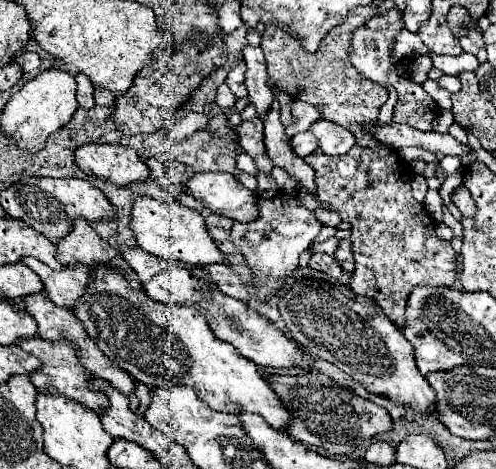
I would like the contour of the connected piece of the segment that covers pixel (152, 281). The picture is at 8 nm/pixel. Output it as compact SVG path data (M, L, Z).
M123 245L121 255L131 265L131 269L135 269L135 273L139 275L141 289L145 295L149 295L151 299L163 301L163 303L171 303L171 305L195 307L203 317L207 317L207 323L209 323L211 331L215 333L215 337L235 345L243 357L251 359L259 367L307 369L311 365L313 359L307 357L295 341L287 339L267 317L259 315L255 309L247 307L243 301L223 295L203 267L187 265L181 261L165 261L161 257L153 257L149 253L145 253L141 247Z

